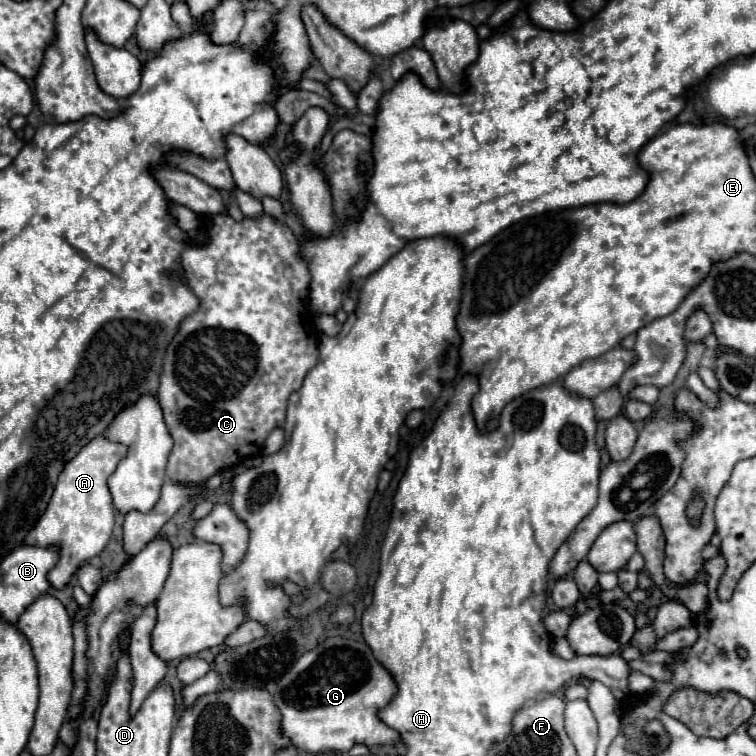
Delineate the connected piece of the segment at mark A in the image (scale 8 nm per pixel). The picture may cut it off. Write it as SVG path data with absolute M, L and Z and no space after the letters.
M104 436L94 438L94 442L86 444L74 460L70 460L54 488L50 506L26 536L26 544L54 548L60 546L60 562L48 574L48 580L54 588L62 588L68 584L70 576L90 558L98 556L108 544L114 528L114 508L112 498L108 494L106 480L116 470L118 462L126 456L128 448L124 444L112 442Z

